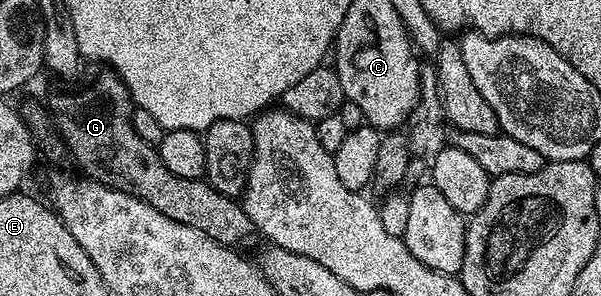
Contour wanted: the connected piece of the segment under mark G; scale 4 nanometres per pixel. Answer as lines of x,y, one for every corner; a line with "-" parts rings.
104,72
96,81
96,93
84,89
81,93
60,93
57,97
47,98
46,104
66,143
69,158
77,161
91,180
142,199
154,207
154,211
162,211
166,219
194,227
194,231
210,235
210,239
220,245
240,247
243,241
251,239
252,233
254,237
250,215
246,215
239,200
222,195
207,180
178,179
166,171
159,148
146,143
146,139
134,131
134,106
126,83
116,73

